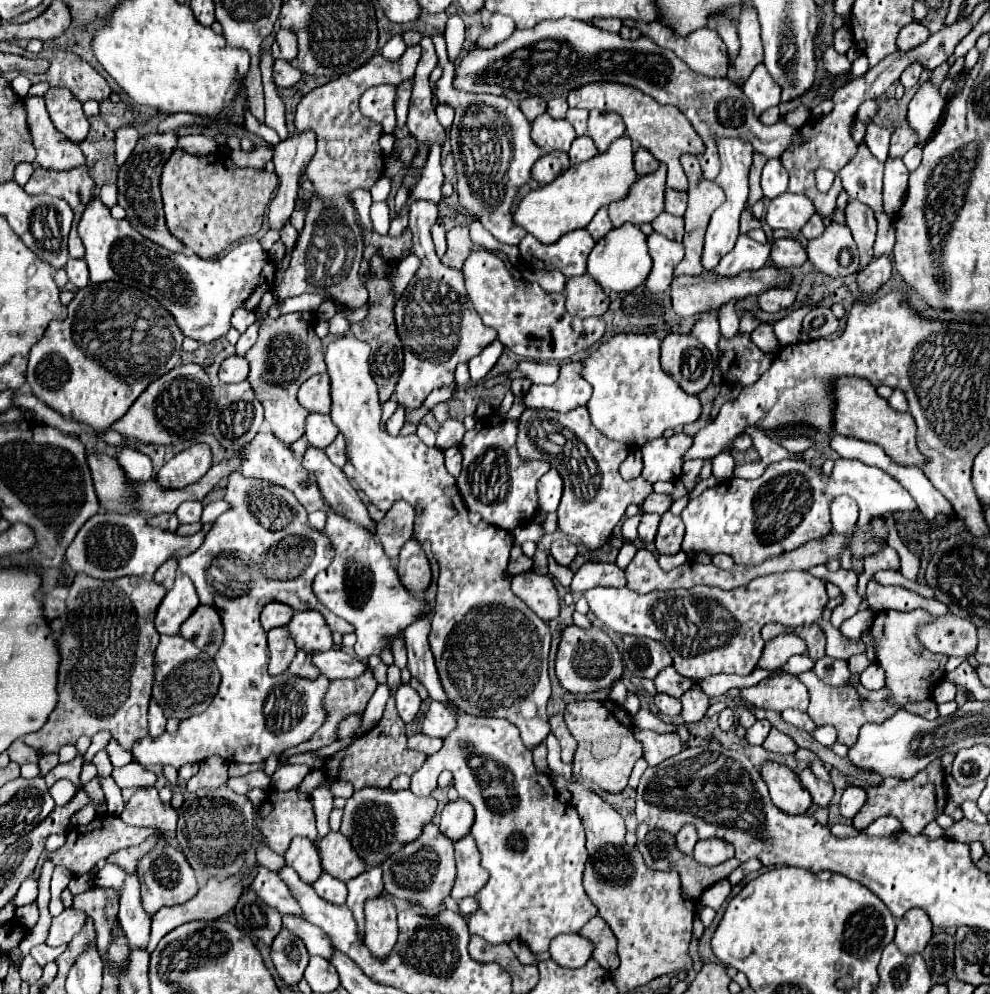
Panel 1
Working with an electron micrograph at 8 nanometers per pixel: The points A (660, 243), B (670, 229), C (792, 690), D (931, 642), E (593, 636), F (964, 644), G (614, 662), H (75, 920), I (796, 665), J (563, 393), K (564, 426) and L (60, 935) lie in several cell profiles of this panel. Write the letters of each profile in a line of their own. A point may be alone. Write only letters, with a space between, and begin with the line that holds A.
A
B
C
D F
E G
H L
I
J
K

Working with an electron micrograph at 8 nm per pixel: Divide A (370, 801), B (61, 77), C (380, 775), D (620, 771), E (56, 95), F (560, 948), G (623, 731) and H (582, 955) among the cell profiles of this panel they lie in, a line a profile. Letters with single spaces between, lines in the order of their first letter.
A
B
C
D G
E
F H

